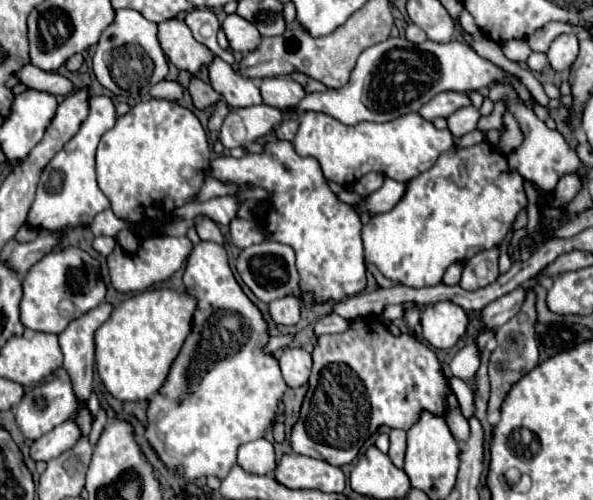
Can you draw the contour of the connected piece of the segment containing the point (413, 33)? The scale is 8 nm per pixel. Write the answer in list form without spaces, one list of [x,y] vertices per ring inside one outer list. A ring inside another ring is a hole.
[[[409,23],[407,31],[405,31],[405,37],[407,37],[411,43],[423,43],[423,41],[427,39],[425,31],[423,31],[423,29],[419,29],[419,27],[417,27],[417,25],[413,25],[413,23]]]

